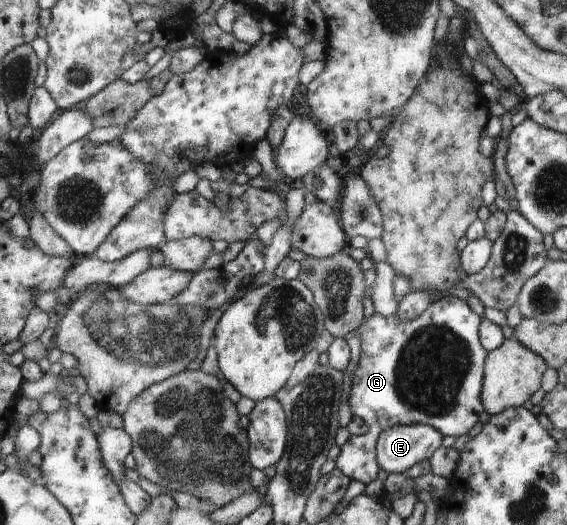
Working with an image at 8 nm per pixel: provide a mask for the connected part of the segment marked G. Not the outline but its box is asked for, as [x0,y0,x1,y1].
[336,295,486,485]

